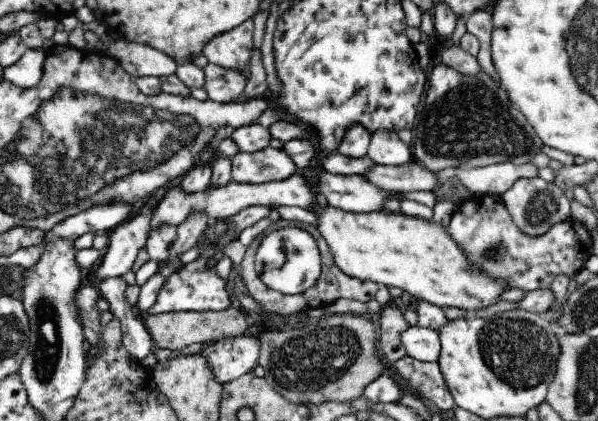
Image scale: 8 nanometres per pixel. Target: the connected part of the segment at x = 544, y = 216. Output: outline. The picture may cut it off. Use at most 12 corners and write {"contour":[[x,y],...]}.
{"contour":[[518,178],[500,195],[524,234],[571,219],[556,183]]}

